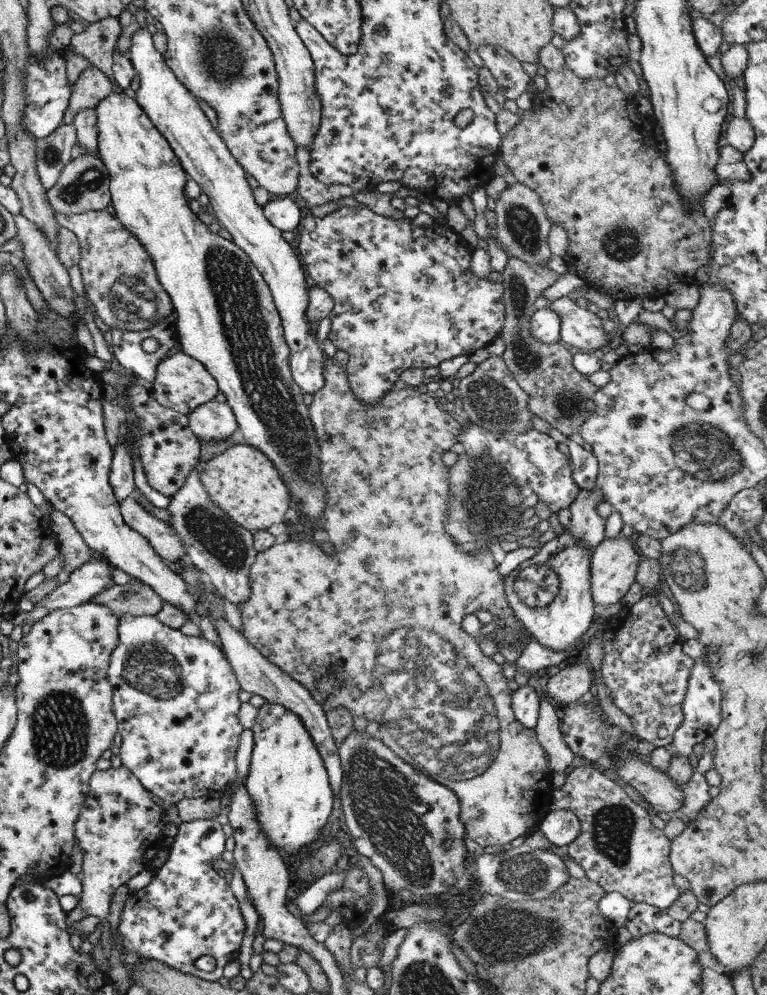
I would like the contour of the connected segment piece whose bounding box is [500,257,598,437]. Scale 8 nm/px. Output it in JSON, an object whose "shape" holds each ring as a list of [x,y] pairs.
{"shape":[[[508,257],[505,269],[500,274],[504,286],[502,304],[505,306],[504,326],[500,337],[506,348],[501,357],[516,382],[520,384],[520,388],[528,394],[530,412],[546,420],[550,426],[557,428],[568,437],[572,434],[580,434],[582,424],[588,420],[591,412],[596,410],[592,398],[598,392],[598,386],[592,384],[589,377],[574,368],[572,364],[574,352],[570,352],[559,342],[550,344],[540,342],[534,338],[534,334],[530,334],[530,321],[537,311],[535,300],[560,276],[550,268]]]}

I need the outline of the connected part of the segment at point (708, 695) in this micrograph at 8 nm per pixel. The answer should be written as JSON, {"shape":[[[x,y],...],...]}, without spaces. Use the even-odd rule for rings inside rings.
{"shape":[[[699,658],[694,663],[694,668],[690,673],[690,680],[688,683],[688,690],[686,691],[686,698],[682,703],[683,721],[678,727],[678,730],[673,734],[673,742],[669,746],[673,756],[690,757],[693,753],[694,746],[704,742],[706,738],[712,734],[717,726],[720,724],[722,702],[722,691],[720,684],[714,680],[714,674],[710,670],[710,666],[704,662],[703,658]]]}

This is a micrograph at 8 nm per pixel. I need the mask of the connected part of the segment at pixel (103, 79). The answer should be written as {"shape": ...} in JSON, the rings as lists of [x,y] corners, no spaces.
{"shape":[[[92,65],[82,71],[79,78],[73,86],[71,86],[71,95],[69,98],[69,107],[74,114],[95,109],[104,98],[110,96],[117,91],[114,81],[100,68]]]}

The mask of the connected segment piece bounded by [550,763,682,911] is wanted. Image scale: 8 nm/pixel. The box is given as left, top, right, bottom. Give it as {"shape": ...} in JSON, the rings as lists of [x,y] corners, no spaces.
{"shape":[[[590,765],[578,766],[567,775],[564,785],[552,793],[552,810],[572,810],[580,820],[580,834],[567,846],[567,855],[584,869],[586,877],[602,886],[606,893],[619,892],[631,903],[646,902],[666,911],[682,891],[672,880],[675,872],[669,858],[670,840],[663,830],[654,827],[648,812],[630,799],[620,783]]]}

